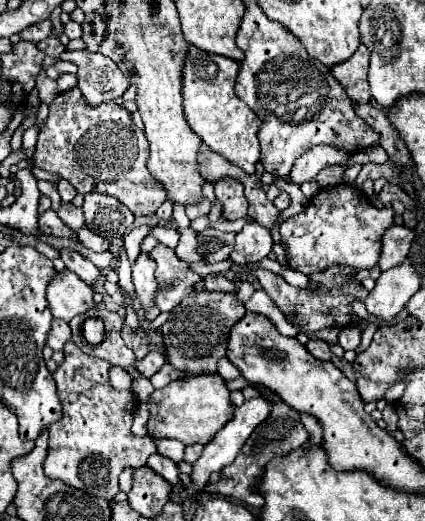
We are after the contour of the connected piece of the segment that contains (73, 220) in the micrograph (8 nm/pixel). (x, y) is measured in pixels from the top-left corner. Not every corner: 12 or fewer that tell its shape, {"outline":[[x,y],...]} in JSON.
{"outline":[[62,203],[60,217],[72,231],[84,227],[82,209]]}

